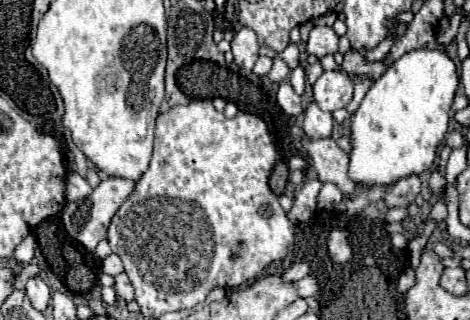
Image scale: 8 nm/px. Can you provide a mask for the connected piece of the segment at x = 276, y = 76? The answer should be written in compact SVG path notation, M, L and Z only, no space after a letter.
M276 58L276 60L274 60L272 70L268 72L268 78L270 78L272 82L284 82L288 74L290 74L290 68L286 66L286 62L284 62L284 60L280 60L280 58Z

